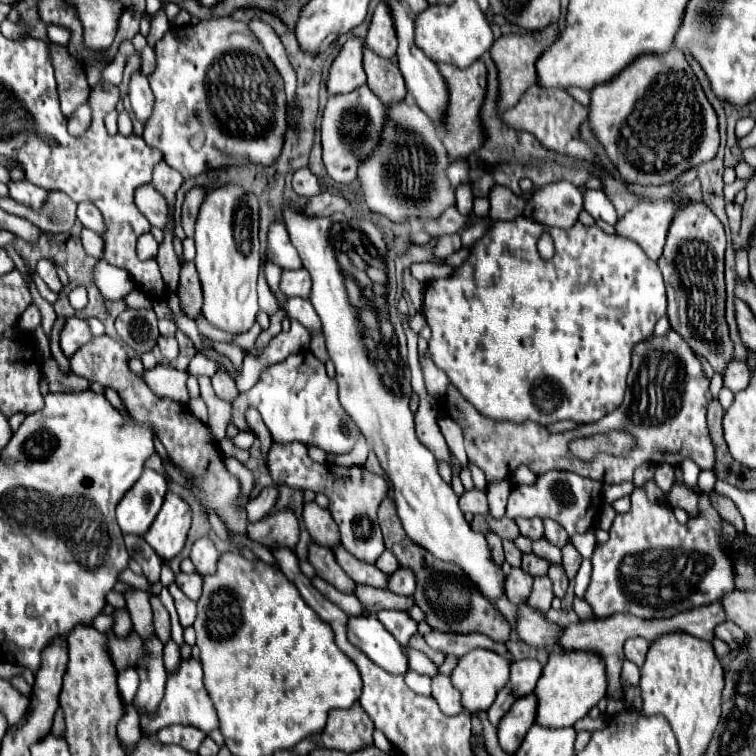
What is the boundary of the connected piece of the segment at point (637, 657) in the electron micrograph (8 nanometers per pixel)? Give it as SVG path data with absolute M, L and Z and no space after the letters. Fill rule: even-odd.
M633 637L633 639L627 639L627 641L625 641L623 649L625 649L625 659L629 659L629 661L633 661L637 667L641 667L643 661L645 661L645 657L647 657L649 643L647 643L645 639L641 639L641 637Z

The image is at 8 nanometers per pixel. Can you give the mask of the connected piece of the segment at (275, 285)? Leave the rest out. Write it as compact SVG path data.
M269 259L263 263L263 267L265 267L265 275L267 275L267 283L269 283L269 287L279 295L279 299L285 299L285 295L281 295L281 291L279 291L281 269L279 269L275 263L269 263Z

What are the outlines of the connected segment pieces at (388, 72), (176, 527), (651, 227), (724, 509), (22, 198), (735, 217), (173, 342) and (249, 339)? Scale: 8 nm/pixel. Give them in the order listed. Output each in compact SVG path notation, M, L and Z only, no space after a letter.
M365 45L365 49L363 49L363 69L365 69L365 75L367 75L369 89L385 105L403 101L403 97L407 93L405 81L401 77L399 67L391 59L379 59L379 55L369 51L369 47Z
M169 491L165 495L165 503L157 519L153 521L153 527L149 527L143 539L153 547L159 559L169 561L181 553L189 533L189 525L191 525L189 503Z
M667 199L655 203L637 203L615 223L615 233L637 241L645 255L657 261L661 257L665 245L663 241L675 211L677 207Z
M715 491L709 493L709 497L711 497L711 505L713 505L713 509L715 509L725 521L729 521L731 525L735 525L737 531L743 531L743 517L739 515L735 503L729 501L729 499L725 499L725 497L721 497L721 495L717 495Z
M27 179L23 181L9 181L9 197L13 197L15 201L23 203L23 205L29 205L31 209L41 209L49 191L29 183Z
M727 203L727 217L729 217L731 233L737 235L739 227L741 227L741 207L737 203Z
M160 336L157 341L157 346L165 361L173 361L173 359L179 355L177 339L175 339L175 337Z
M255 321L253 327L248 331L248 333L244 333L241 335L237 335L235 338L243 338L243 339L235 339L234 345L242 348L242 349L253 349L255 340L262 331L261 326L257 321Z

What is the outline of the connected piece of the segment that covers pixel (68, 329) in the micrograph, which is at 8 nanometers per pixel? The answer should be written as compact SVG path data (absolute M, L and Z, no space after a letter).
M71 317L67 319L67 325L61 333L61 349L67 357L75 355L85 343L89 343L93 339L93 333L87 325L85 319L77 319L77 317Z

